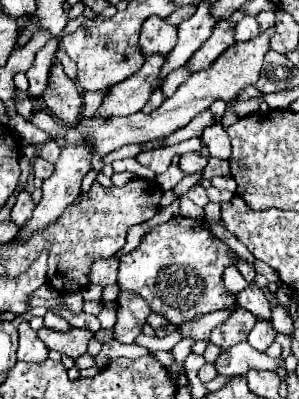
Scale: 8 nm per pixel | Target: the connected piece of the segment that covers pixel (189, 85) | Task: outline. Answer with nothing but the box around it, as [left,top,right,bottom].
[30,28,276,172]

